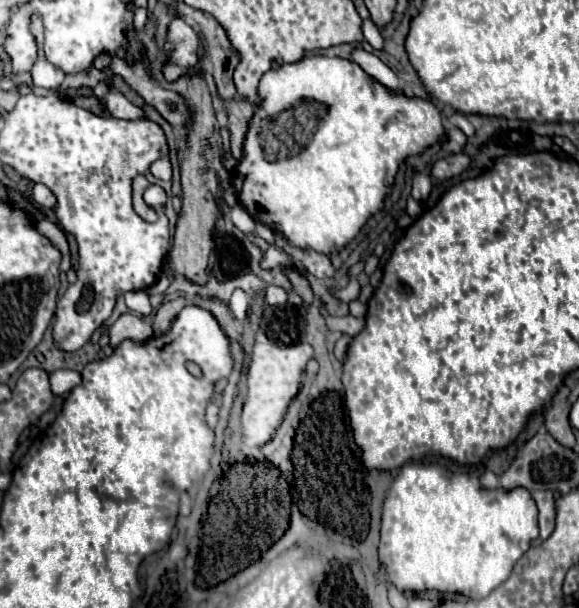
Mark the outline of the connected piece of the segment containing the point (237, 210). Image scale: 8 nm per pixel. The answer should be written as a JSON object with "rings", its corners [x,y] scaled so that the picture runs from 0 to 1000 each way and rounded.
{"rings":[[[413,336],[399,345],[399,362],[406,368],[406,375],[413,375],[420,385],[434,388],[440,382],[440,362],[430,355],[430,349],[423,342],[416,342]]]}

